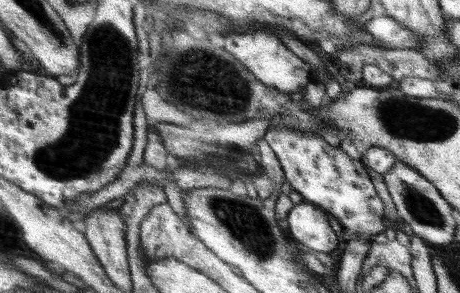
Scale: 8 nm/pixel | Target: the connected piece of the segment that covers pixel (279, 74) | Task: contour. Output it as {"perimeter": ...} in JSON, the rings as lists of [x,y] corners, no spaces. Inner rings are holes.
{"perimeter":[[[254,30],[244,35],[228,35],[224,39],[224,47],[231,53],[263,86],[276,89],[282,93],[296,93],[306,89],[307,83],[316,78],[314,67],[289,50],[276,36],[263,30]]]}

